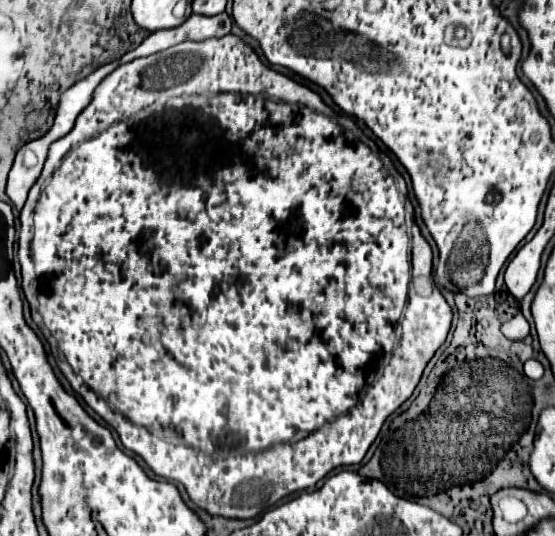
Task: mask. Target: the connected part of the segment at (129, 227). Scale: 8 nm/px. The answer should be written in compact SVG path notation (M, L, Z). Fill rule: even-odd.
M229 33L225 37L205 39L205 41L199 41L199 43L185 41L185 43L179 43L175 47L169 47L169 49L165 49L161 53L155 53L151 57L141 57L141 59L135 59L135 61L131 61L127 65L119 65L111 75L107 75L107 79L103 83L99 83L99 87L93 93L91 103L83 109L83 113L79 113L73 131L67 133L65 137L57 139L55 143L51 143L49 157L47 157L41 172L41 179L31 187L27 200L20 212L21 227L18 239L18 258L22 273L21 289L23 289L25 298L30 305L31 315L41 315L39 328L50 345L51 354L55 357L60 370L69 381L73 391L79 393L85 399L85 403L119 433L121 443L129 451L133 451L135 455L143 457L143 461L157 475L161 475L161 477L165 477L169 481L183 483L187 493L189 493L189 497L191 497L191 501L195 505L199 505L201 509L209 511L211 515L221 515L221 517L231 517L231 519L253 519L259 513L265 513L267 509L271 509L283 497L287 497L287 495L291 495L295 491L305 491L305 489L315 487L331 469L341 467L341 465L361 463L365 453L367 453L367 449L371 447L371 443L375 441L377 433L381 431L381 425L385 423L385 419L395 409L399 409L403 405L403 401L407 401L411 397L411 393L415 391L415 387L417 387L417 383L419 383L419 379L423 375L423 369L427 367L427 363L431 361L435 351L445 343L449 327L451 327L451 319L453 319L453 309L449 307L449 303L445 301L445 297L441 295L439 287L433 281L432 249L422 236L418 225L413 225L412 227L413 238L407 237L405 215L414 216L414 209L407 197L408 190L404 178L395 170L394 176L389 175L385 171L381 159L365 143L361 143L361 141L357 141L353 137L347 137L339 123L335 123L333 119L327 119L327 115L321 113L321 111L315 111L315 107L307 107L307 103L315 103L313 99L317 103L321 103L317 99L317 93L313 93L309 87L305 87L305 85L301 85L301 83L277 73L276 70L257 57L257 53L253 51L251 45L243 43L243 39L233 35L233 33ZM285 117L291 119L291 121L289 123L277 123L279 119L285 119ZM391 299L393 301L397 301L397 299L405 301L407 299L407 303L403 303L403 315L399 315L399 319L391 319L391 311L395 311L395 307L391 307Z

